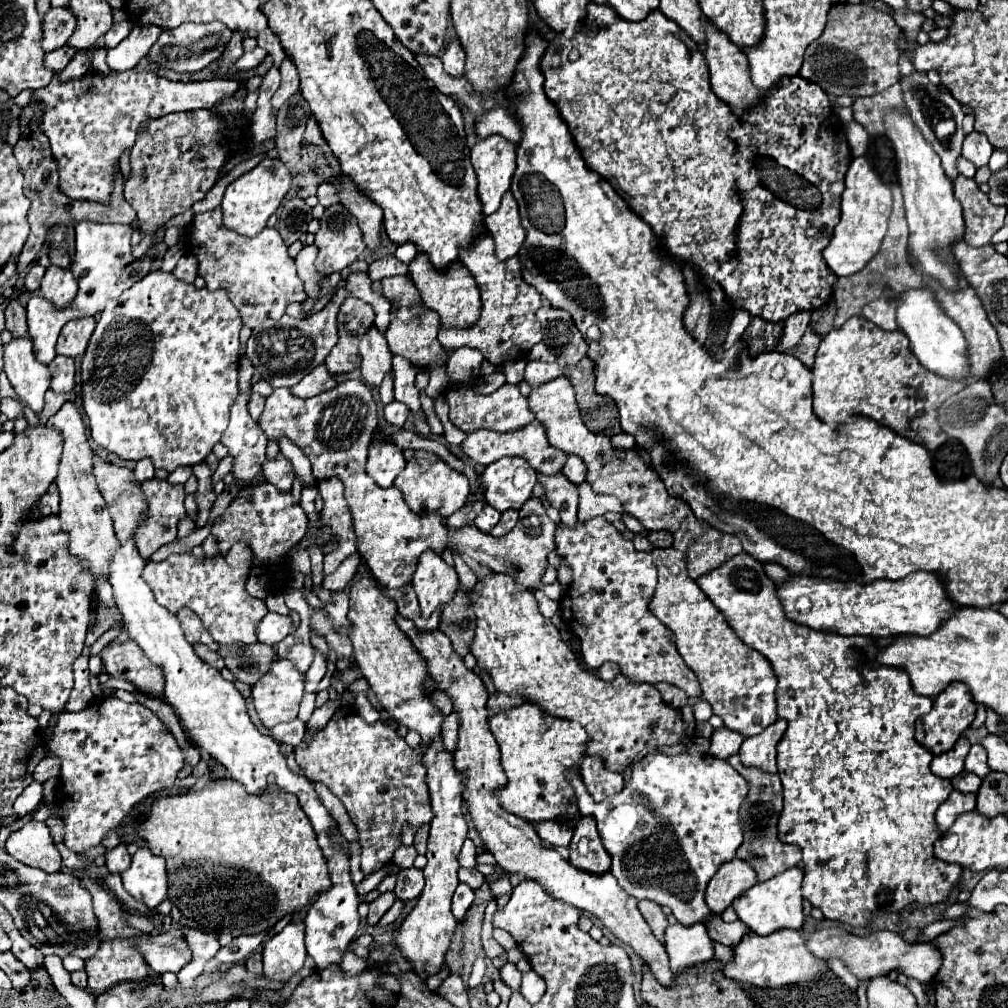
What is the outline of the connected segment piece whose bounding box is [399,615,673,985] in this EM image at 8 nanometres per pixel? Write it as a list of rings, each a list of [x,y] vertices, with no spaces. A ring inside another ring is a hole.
[[[399,615],[399,629],[403,629],[403,633],[407,633],[407,637],[415,645],[417,653],[423,657],[423,661],[427,661],[427,667],[429,667],[427,673],[433,679],[437,679],[437,689],[445,691],[455,701],[455,711],[461,717],[459,743],[457,743],[457,751],[455,751],[455,769],[459,773],[467,775],[463,799],[467,803],[473,825],[479,831],[487,851],[493,853],[493,857],[505,871],[519,873],[527,879],[533,879],[539,885],[543,885],[543,889],[549,895],[553,895],[581,911],[597,915],[597,919],[617,939],[621,939],[623,943],[633,947],[633,951],[637,951],[641,955],[641,959],[649,965],[651,973],[655,975],[655,979],[661,985],[669,985],[669,981],[673,977],[673,973],[669,969],[669,957],[665,953],[665,947],[655,939],[647,921],[639,913],[639,907],[637,907],[639,901],[629,897],[627,893],[623,893],[623,889],[619,889],[619,885],[611,873],[603,873],[603,875],[585,873],[585,871],[573,867],[569,861],[565,861],[555,849],[543,847],[541,839],[531,823],[507,813],[499,805],[499,801],[495,801],[495,791],[507,783],[507,775],[503,773],[503,767],[499,763],[499,757],[501,757],[499,745],[497,745],[491,729],[487,727],[487,721],[489,721],[487,697],[489,695],[487,695],[487,689],[485,689],[481,677],[475,671],[465,667],[463,659],[455,653],[451,641],[441,631],[419,633],[415,629],[415,623],[401,615]]]

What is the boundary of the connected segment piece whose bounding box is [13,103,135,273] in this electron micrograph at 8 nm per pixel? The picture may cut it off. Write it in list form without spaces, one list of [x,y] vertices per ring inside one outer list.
[[[29,103],[25,109],[25,119],[21,123],[21,137],[15,145],[15,159],[19,163],[19,171],[23,173],[23,193],[25,197],[31,201],[29,213],[27,213],[27,221],[31,225],[31,233],[27,237],[27,243],[23,247],[23,253],[19,255],[17,261],[17,271],[23,273],[25,267],[37,257],[39,249],[45,243],[45,235],[49,231],[49,227],[53,225],[75,225],[79,221],[97,221],[97,223],[133,223],[135,221],[135,209],[125,201],[123,197],[123,175],[119,175],[117,181],[117,189],[111,195],[111,203],[109,205],[101,205],[101,203],[89,203],[89,201],[75,201],[69,199],[67,195],[63,195],[59,191],[59,175],[57,175],[57,163],[51,157],[51,149],[49,149],[49,141],[47,137],[39,131],[39,107]]]

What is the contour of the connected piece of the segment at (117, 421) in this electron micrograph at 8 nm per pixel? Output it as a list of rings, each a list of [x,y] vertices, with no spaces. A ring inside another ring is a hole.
[[[153,271],[145,275],[141,281],[137,281],[131,289],[127,289],[119,299],[111,301],[105,311],[101,313],[101,319],[95,327],[95,333],[89,341],[89,347],[83,355],[81,363],[81,393],[83,393],[83,409],[89,417],[89,429],[91,439],[107,449],[109,453],[119,455],[121,459],[129,461],[141,461],[149,457],[155,465],[155,469],[175,471],[181,465],[197,465],[205,461],[205,457],[213,451],[213,447],[221,441],[227,425],[229,425],[229,407],[235,401],[239,389],[237,389],[237,369],[239,369],[239,331],[243,323],[239,317],[239,311],[229,301],[227,291],[209,291],[209,289],[197,289],[195,285],[187,285],[173,277],[173,273],[165,271]]]

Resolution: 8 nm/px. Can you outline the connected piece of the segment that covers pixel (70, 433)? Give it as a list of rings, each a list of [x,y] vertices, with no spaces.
[[[65,403],[59,409],[59,413],[55,413],[47,421],[47,427],[59,429],[65,437],[65,445],[63,445],[63,453],[61,453],[61,461],[59,461],[59,475],[57,475],[55,483],[59,487],[59,495],[61,495],[59,519],[63,523],[63,529],[69,529],[71,553],[75,557],[79,557],[79,561],[83,561],[83,565],[87,565],[87,569],[91,569],[95,579],[99,579],[99,577],[107,579],[107,569],[109,569],[115,549],[119,547],[119,539],[115,537],[113,521],[107,511],[105,499],[95,485],[93,451],[87,441],[83,417],[73,403]]]

